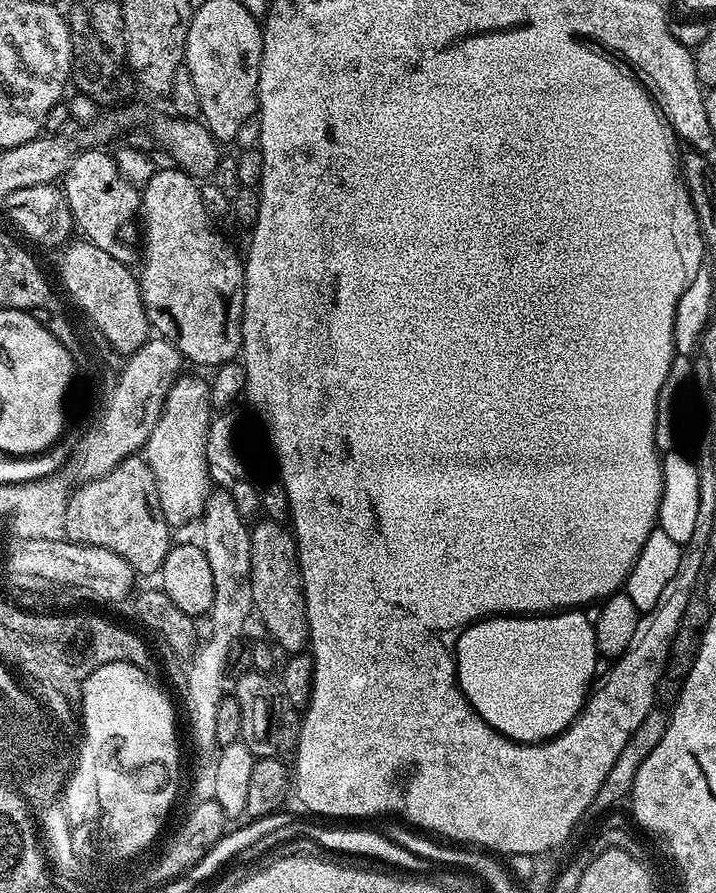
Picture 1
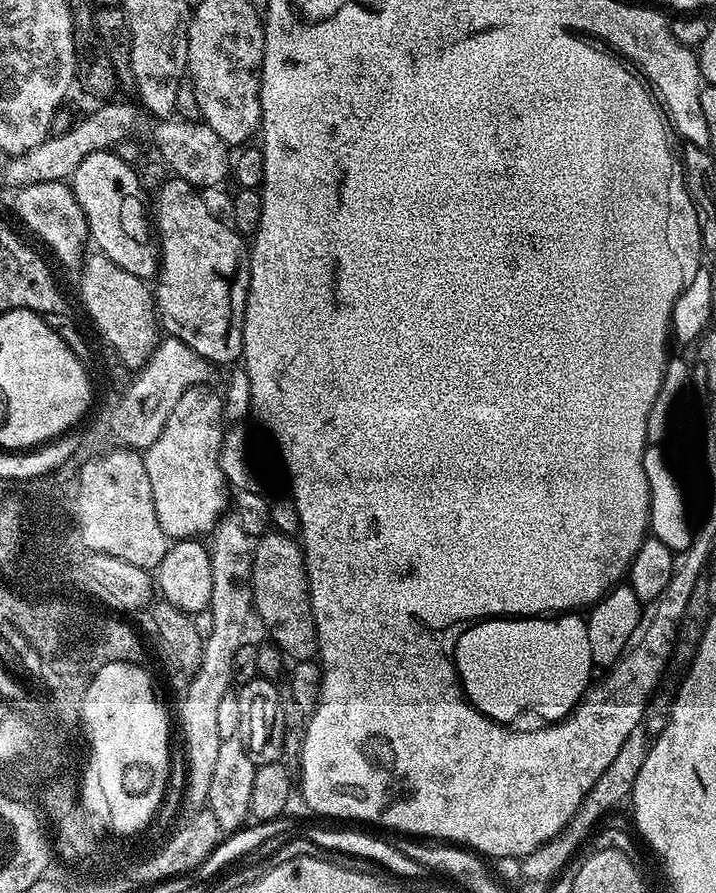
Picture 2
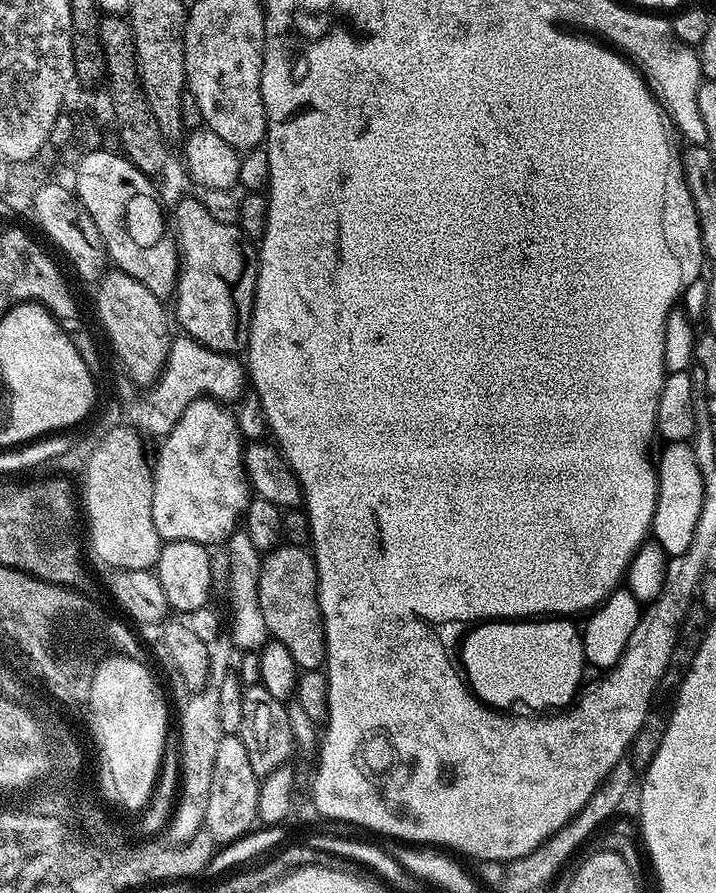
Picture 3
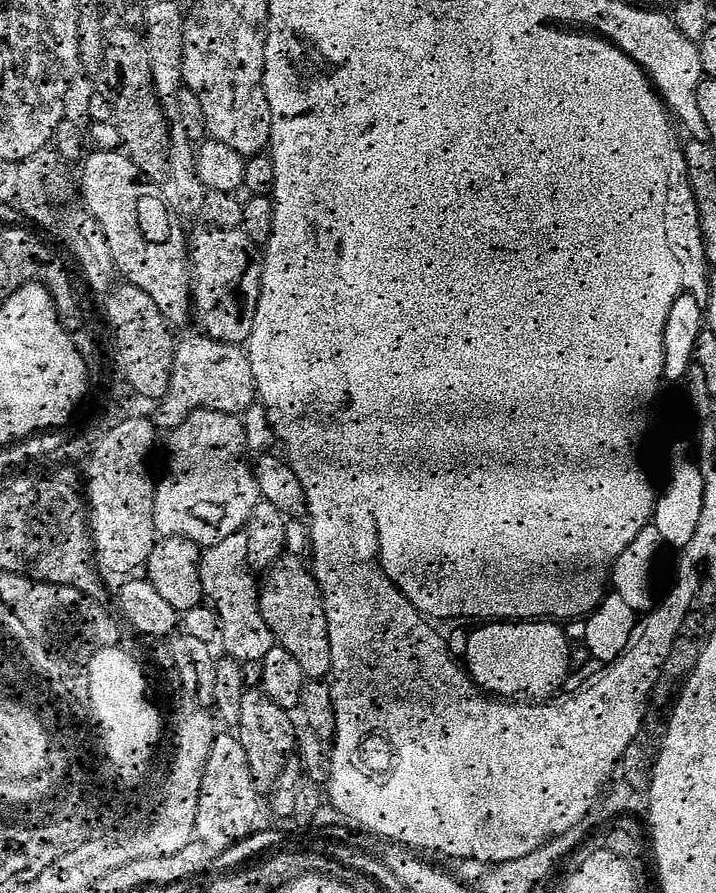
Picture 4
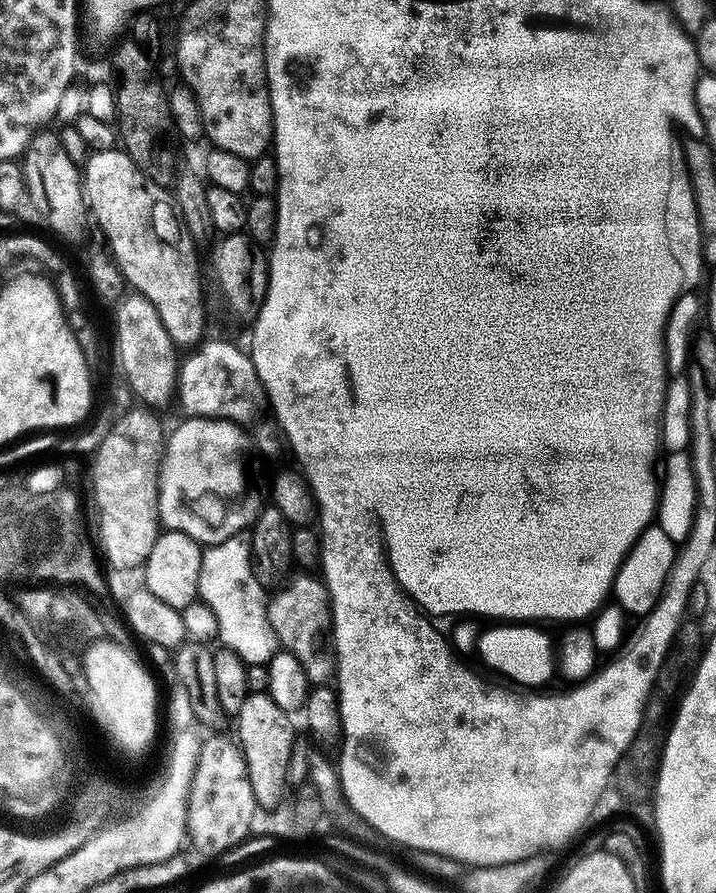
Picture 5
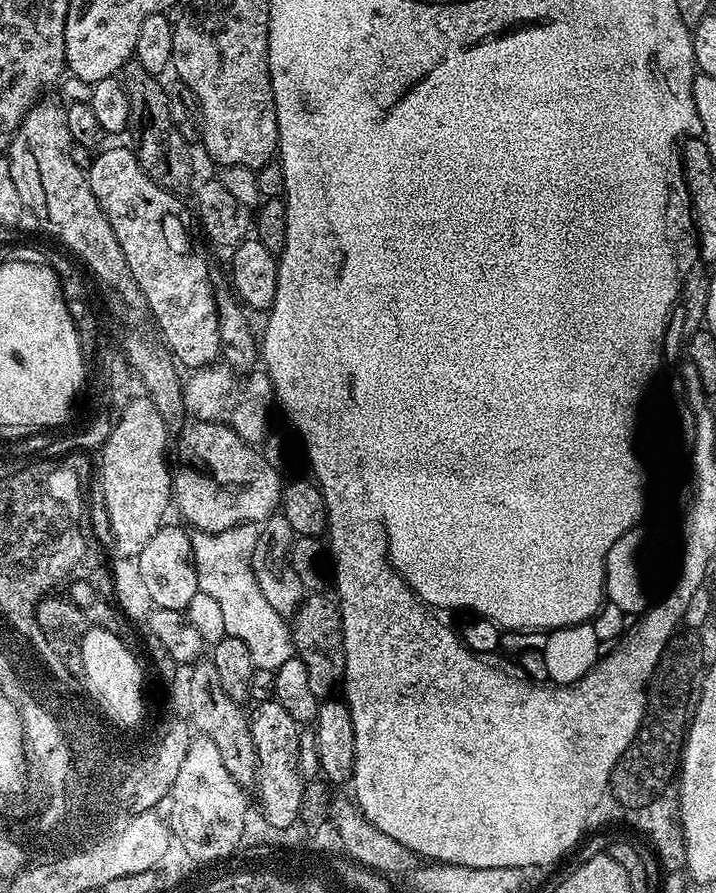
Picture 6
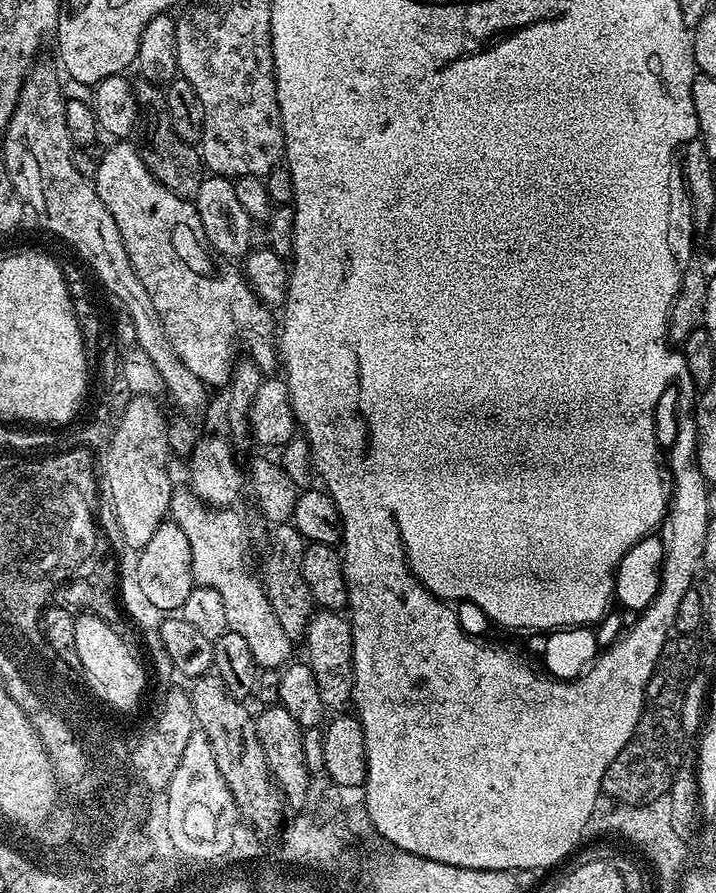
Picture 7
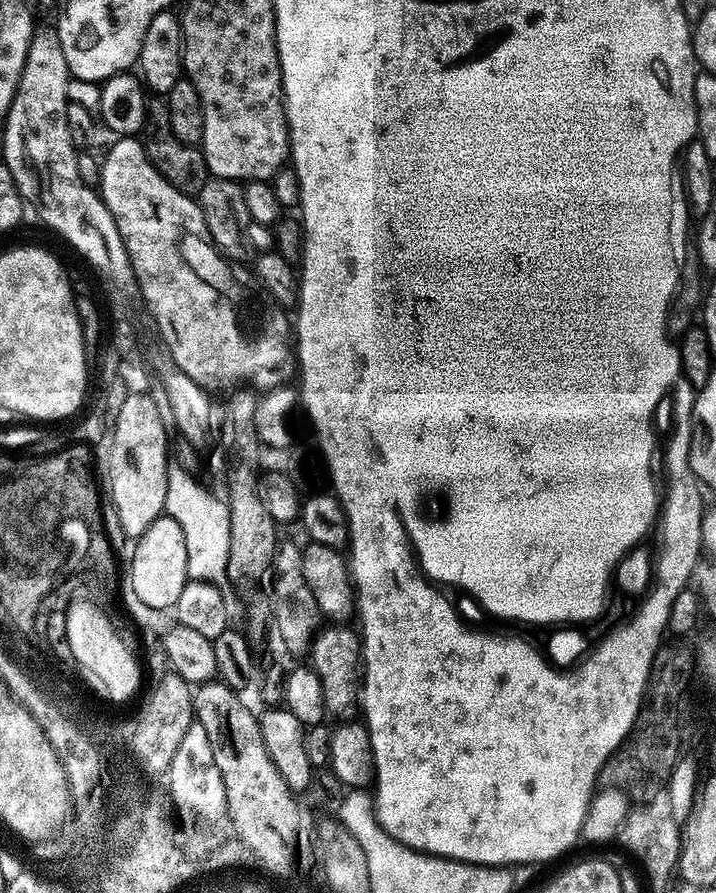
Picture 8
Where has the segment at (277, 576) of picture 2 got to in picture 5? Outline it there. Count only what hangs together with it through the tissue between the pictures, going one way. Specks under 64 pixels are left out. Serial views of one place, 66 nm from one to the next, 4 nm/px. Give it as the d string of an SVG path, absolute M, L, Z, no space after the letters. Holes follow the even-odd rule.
M293 575L268 601L269 618L279 636L279 647L294 654L306 670L309 685L324 686L336 675L336 653L332 638L332 596L323 579Z

